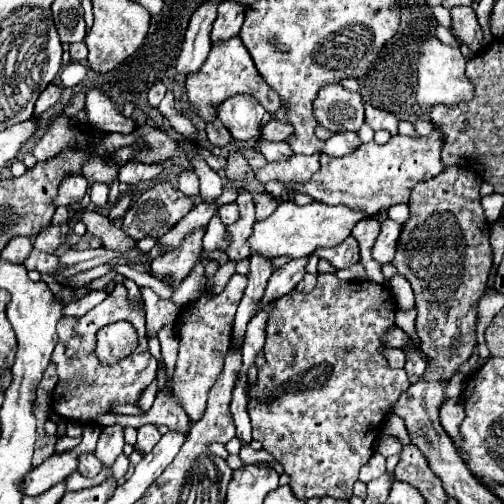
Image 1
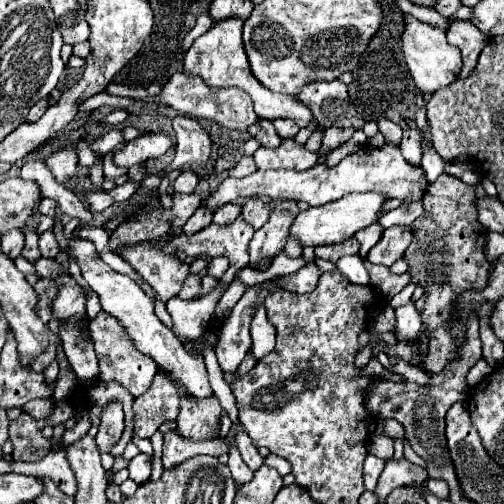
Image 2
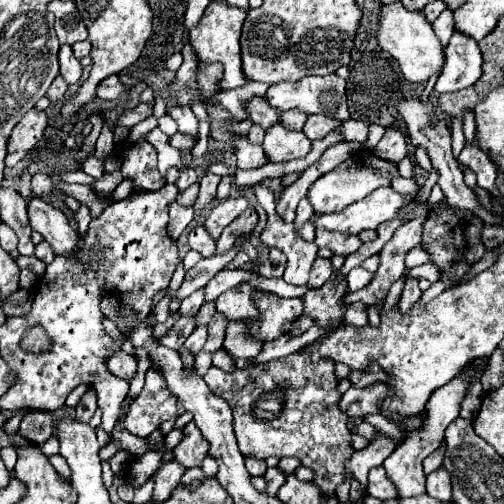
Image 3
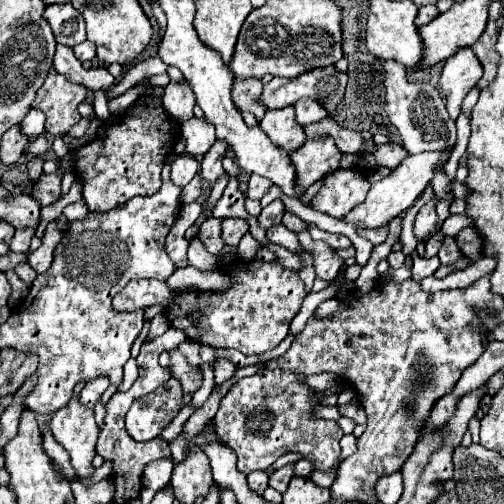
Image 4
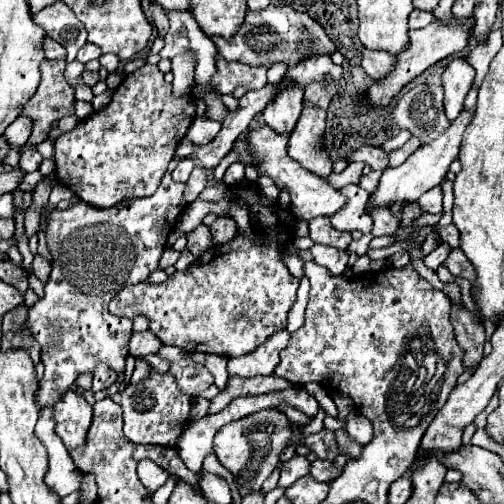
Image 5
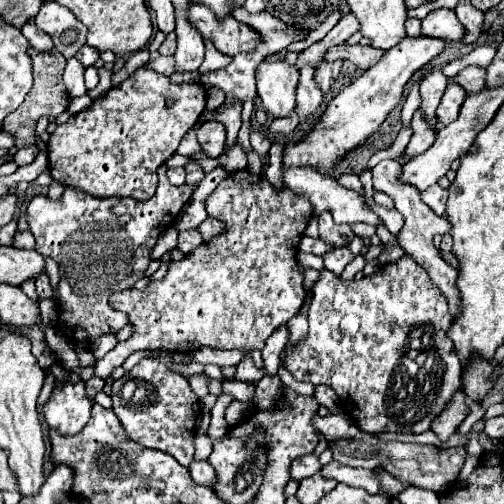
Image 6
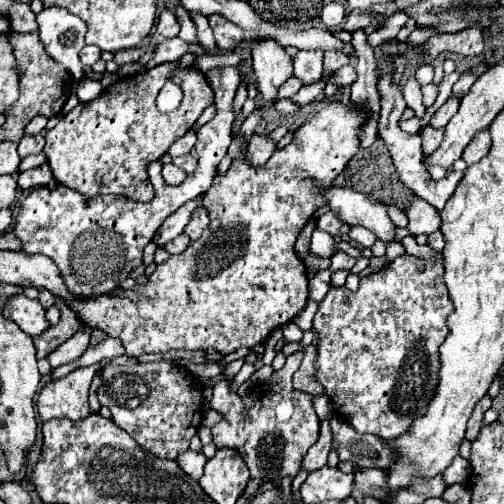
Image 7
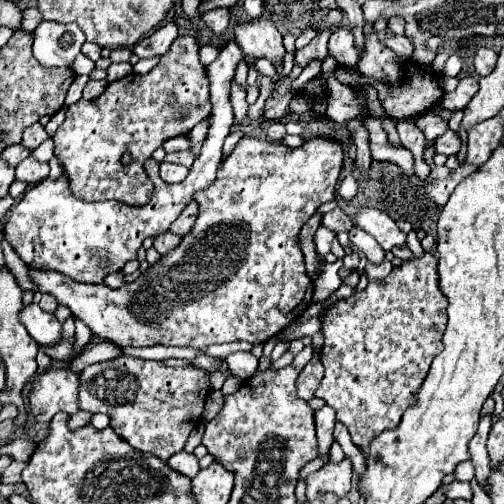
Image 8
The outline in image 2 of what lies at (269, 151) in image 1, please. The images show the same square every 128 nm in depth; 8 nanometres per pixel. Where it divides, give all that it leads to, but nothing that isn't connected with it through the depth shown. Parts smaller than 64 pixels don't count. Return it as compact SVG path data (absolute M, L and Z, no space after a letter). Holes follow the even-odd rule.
M260 120L260 124L262 124L262 130L256 134L256 140L266 148L278 148L280 146L280 136L276 134L272 122L270 120Z

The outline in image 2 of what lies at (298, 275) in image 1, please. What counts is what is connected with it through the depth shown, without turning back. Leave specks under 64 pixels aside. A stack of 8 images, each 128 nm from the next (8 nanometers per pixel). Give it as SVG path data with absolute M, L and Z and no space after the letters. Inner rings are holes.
M280 276L266 280L258 286L250 286L246 294L240 298L240 302L234 306L228 322L220 328L220 340L214 348L218 362L224 372L236 372L240 362L244 360L246 352L252 346L250 340L250 322L256 312L258 304L264 304L264 298L270 290L282 290L282 284L278 282Z

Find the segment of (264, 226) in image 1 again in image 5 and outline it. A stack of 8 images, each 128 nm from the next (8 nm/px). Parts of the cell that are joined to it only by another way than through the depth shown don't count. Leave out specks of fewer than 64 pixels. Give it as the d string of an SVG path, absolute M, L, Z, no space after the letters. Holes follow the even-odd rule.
M462 112L454 122L452 126L440 136L436 138L432 144L426 144L426 146L420 146L412 156L406 158L404 164L396 166L396 168L386 168L376 190L370 194L370 206L372 208L386 208L388 204L398 204L398 206L404 206L404 204L412 204L416 202L426 190L438 186L450 164L458 158L458 152L460 152L460 140L462 140L462 134L464 134L464 128L470 124L472 120L472 112Z

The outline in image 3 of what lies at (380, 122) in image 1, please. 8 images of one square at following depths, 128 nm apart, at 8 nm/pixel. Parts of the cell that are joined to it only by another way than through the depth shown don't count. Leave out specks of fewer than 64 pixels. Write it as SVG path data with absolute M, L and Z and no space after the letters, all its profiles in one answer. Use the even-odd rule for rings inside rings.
M386 128L382 140L374 148L376 156L380 156L384 160L390 160L390 162L400 162L406 156L406 152L408 152L406 136L396 128Z

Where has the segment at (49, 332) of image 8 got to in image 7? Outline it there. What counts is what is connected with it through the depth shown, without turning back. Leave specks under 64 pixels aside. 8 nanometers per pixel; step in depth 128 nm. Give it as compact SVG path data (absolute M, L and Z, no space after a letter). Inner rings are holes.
M14 294L6 300L4 316L12 318L28 336L38 336L48 328L44 308L38 300L30 300L24 294Z

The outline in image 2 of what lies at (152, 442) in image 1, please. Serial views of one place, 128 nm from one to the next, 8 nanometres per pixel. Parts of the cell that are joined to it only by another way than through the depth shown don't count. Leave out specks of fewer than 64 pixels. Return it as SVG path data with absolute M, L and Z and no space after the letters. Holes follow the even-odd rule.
M156 374L150 390L136 398L134 414L134 434L140 438L152 438L162 422L174 420L178 414L178 394L172 380Z

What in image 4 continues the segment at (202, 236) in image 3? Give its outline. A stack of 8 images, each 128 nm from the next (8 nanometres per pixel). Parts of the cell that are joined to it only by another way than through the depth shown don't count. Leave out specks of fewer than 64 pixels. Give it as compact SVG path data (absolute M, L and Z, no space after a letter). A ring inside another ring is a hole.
M194 236L190 240L190 248L188 248L188 262L198 268L198 270L214 270L214 256L208 254L204 250L204 244L200 244L198 236Z

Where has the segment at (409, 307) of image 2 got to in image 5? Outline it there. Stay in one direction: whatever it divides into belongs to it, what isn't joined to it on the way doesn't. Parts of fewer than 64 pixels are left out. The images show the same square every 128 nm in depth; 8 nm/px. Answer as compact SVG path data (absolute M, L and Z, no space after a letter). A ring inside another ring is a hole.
M442 242L436 250L432 250L426 258L424 258L424 264L430 268L430 270L436 270L444 260L446 260L446 256L448 256L448 244L446 242Z

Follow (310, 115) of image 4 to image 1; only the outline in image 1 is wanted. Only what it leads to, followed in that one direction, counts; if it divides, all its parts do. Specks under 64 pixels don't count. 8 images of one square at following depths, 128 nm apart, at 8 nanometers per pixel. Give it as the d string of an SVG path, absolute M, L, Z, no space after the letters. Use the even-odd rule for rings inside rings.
M272 118L268 124L262 126L261 138L268 142L278 142L278 140L284 140L288 134L292 134L292 130L294 130L292 126Z

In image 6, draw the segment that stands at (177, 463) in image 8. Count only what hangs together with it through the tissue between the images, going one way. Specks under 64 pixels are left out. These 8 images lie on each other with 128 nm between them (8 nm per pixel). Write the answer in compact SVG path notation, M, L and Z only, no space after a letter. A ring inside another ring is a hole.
M194 460L190 464L190 474L192 474L192 480L196 480L196 484L200 484L200 486L210 486L212 488L212 484L216 480L216 472L208 462Z

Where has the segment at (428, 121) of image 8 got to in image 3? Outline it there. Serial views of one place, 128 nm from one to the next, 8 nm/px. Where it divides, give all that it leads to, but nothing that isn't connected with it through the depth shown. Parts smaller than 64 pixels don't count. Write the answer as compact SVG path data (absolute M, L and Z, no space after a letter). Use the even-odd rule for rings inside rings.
M454 32L446 46L446 64L434 86L436 92L456 92L472 86L482 76L482 54L472 36ZM454 118L452 120L452 152L454 152L454 156L456 159L460 156L460 152L462 152L462 148L464 148L464 134L462 134L462 120L458 120L458 118Z

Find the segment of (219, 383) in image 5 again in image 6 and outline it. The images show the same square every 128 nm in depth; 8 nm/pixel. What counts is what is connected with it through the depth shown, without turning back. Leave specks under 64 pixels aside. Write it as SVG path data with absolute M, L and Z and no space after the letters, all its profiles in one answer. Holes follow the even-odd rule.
M222 380L222 394L230 394L242 402L252 401L255 386L252 383Z

